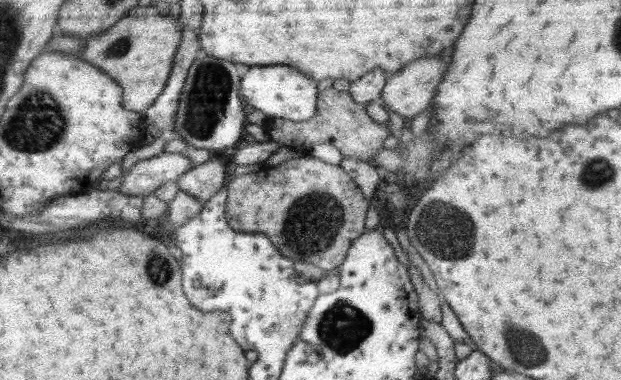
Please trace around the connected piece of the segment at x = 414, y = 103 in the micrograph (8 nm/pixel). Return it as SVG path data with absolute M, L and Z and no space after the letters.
M439 55L434 57L422 57L416 62L410 62L408 66L404 66L402 70L391 74L383 87L380 102L386 103L388 107L404 118L414 118L424 109L431 107L432 100L436 95L436 88L440 80L447 72L450 63L446 63Z

